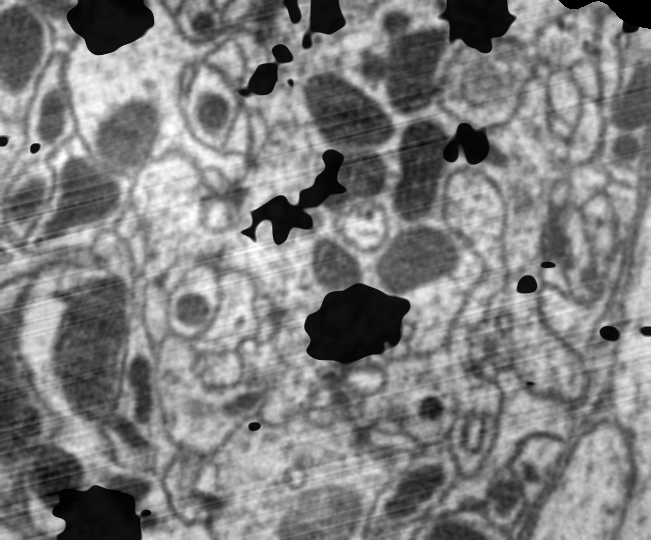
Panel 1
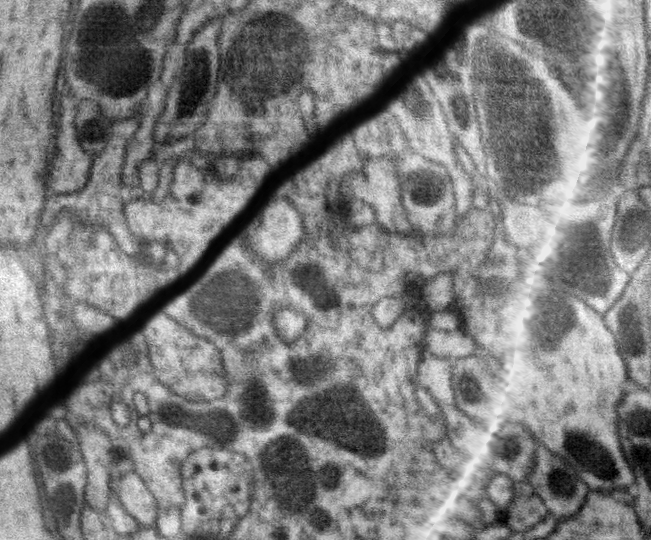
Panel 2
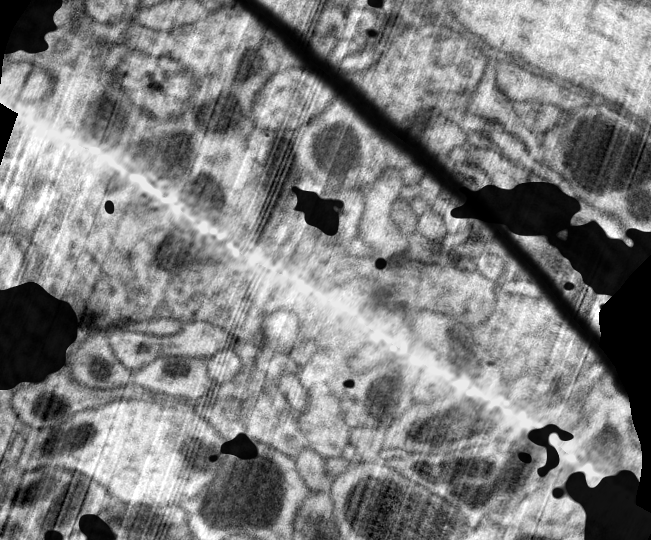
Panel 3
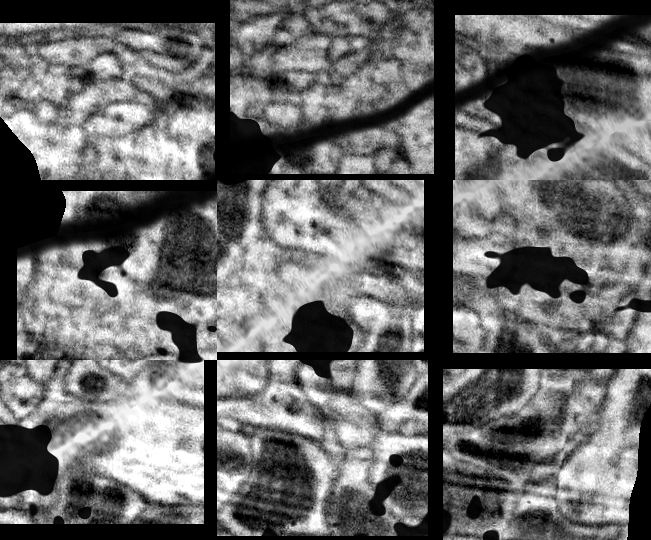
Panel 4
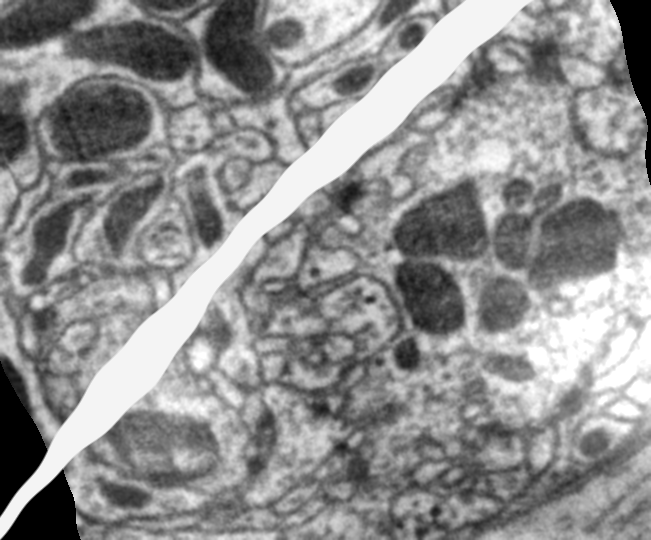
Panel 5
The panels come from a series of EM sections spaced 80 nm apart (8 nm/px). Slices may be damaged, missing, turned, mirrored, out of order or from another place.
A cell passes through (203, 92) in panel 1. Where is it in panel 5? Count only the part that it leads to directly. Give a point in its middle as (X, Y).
(353, 80)

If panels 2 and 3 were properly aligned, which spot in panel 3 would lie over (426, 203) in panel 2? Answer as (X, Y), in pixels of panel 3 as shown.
(364, 395)

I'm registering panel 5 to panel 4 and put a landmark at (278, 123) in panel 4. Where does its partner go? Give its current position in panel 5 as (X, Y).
(482, 399)

